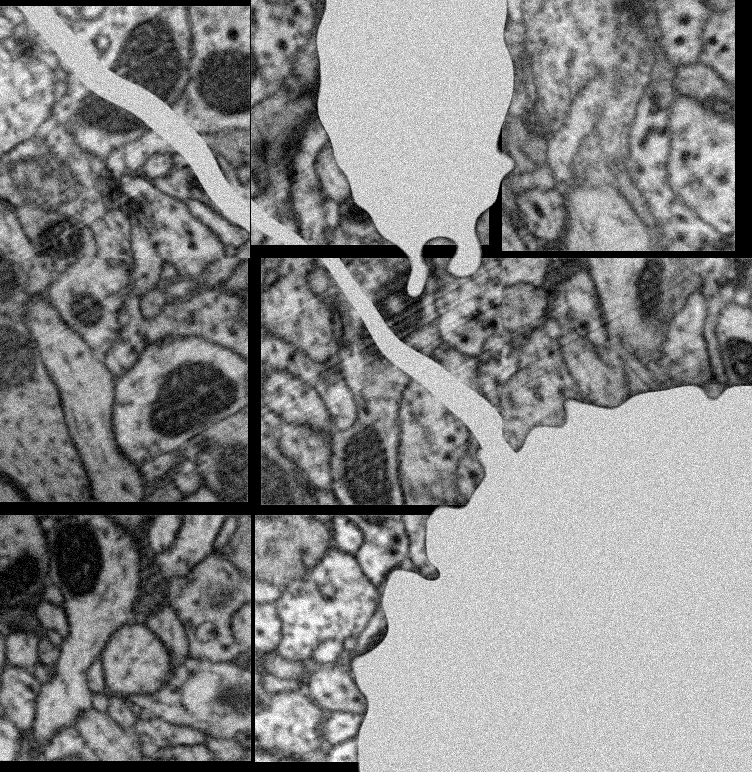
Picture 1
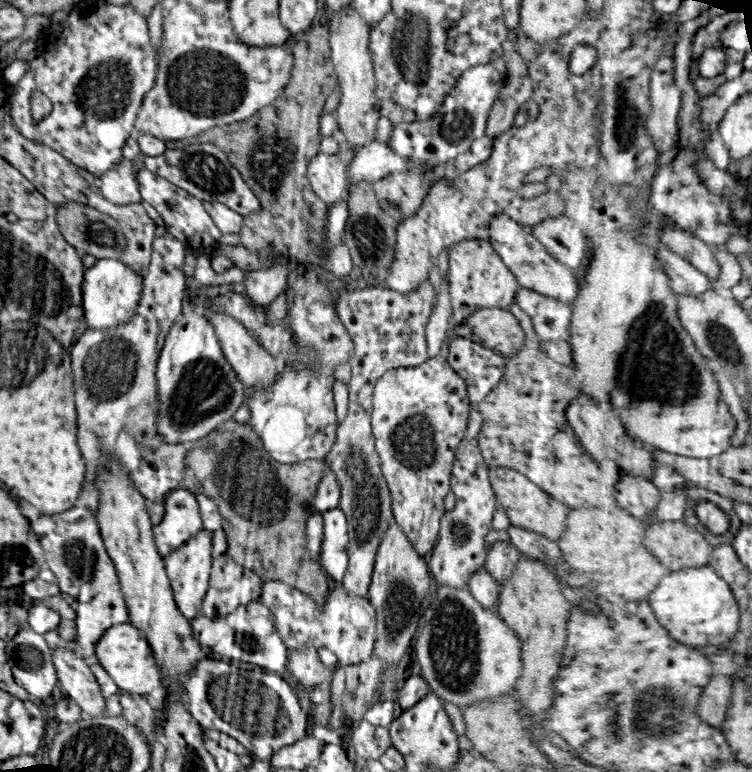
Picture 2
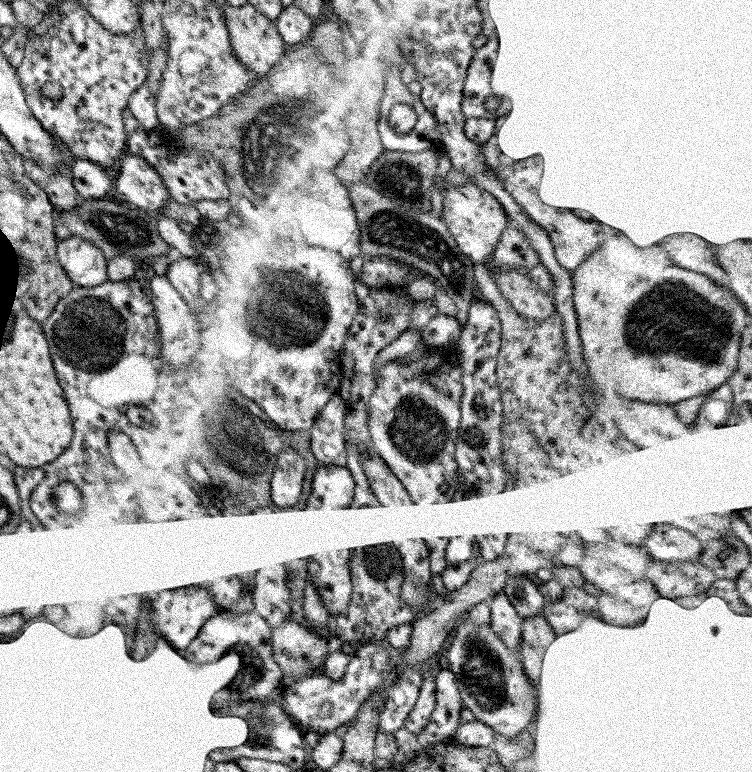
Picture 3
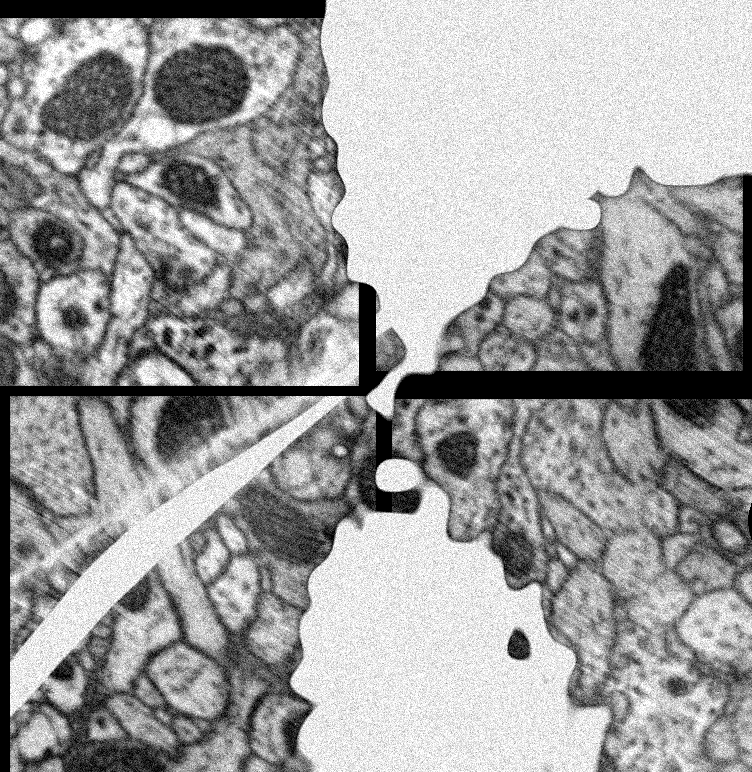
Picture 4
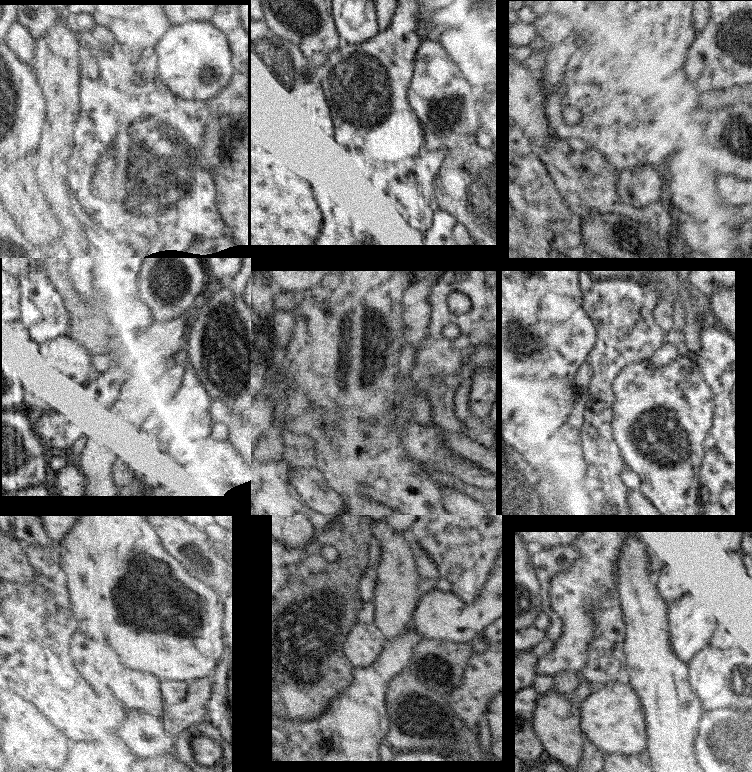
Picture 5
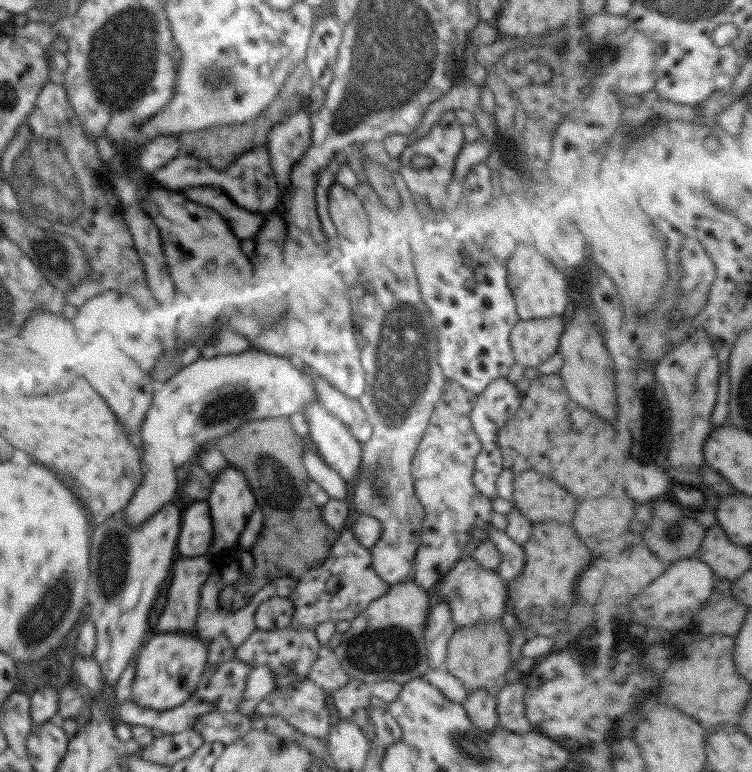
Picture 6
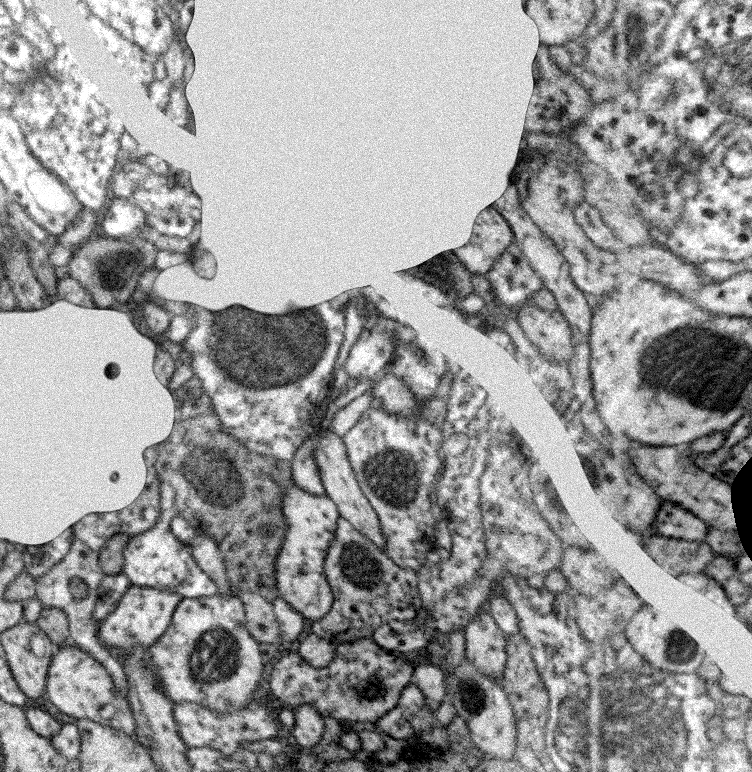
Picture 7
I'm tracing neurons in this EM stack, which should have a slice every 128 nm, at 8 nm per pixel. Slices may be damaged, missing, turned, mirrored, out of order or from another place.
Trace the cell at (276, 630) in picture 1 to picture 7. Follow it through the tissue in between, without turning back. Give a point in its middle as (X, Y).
(206, 657)

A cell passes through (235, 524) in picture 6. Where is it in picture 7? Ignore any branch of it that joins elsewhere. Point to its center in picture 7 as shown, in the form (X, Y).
(143, 615)

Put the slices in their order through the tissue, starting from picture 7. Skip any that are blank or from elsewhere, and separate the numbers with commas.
7, 3, 5, 2, 4, 1, 6

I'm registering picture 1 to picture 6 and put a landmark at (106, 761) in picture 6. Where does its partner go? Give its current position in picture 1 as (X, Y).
(85, 722)

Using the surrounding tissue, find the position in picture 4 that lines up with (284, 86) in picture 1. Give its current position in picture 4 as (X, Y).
(272, 104)

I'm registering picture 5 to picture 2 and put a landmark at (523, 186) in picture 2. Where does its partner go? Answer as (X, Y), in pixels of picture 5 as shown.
(272, 433)

